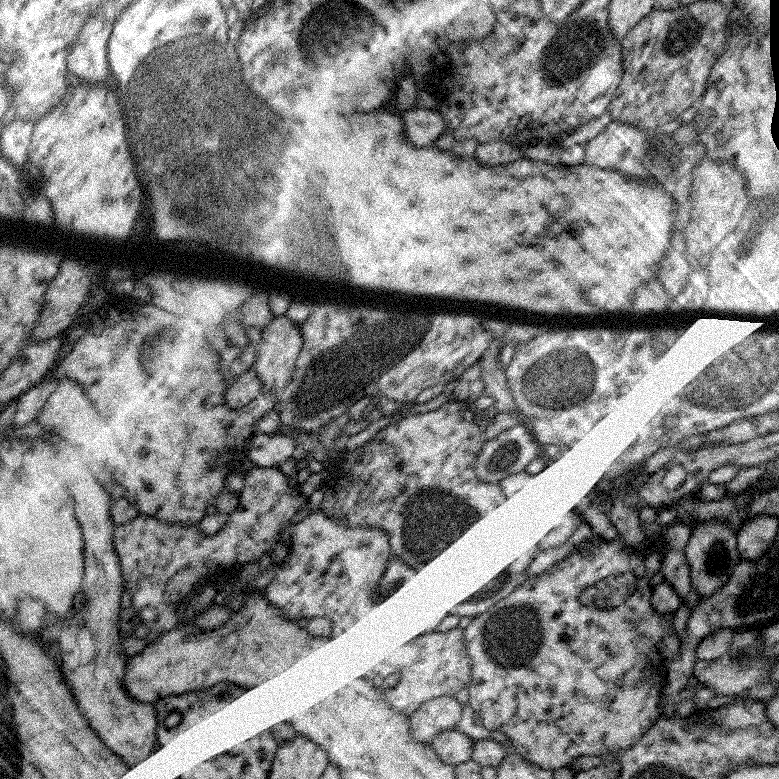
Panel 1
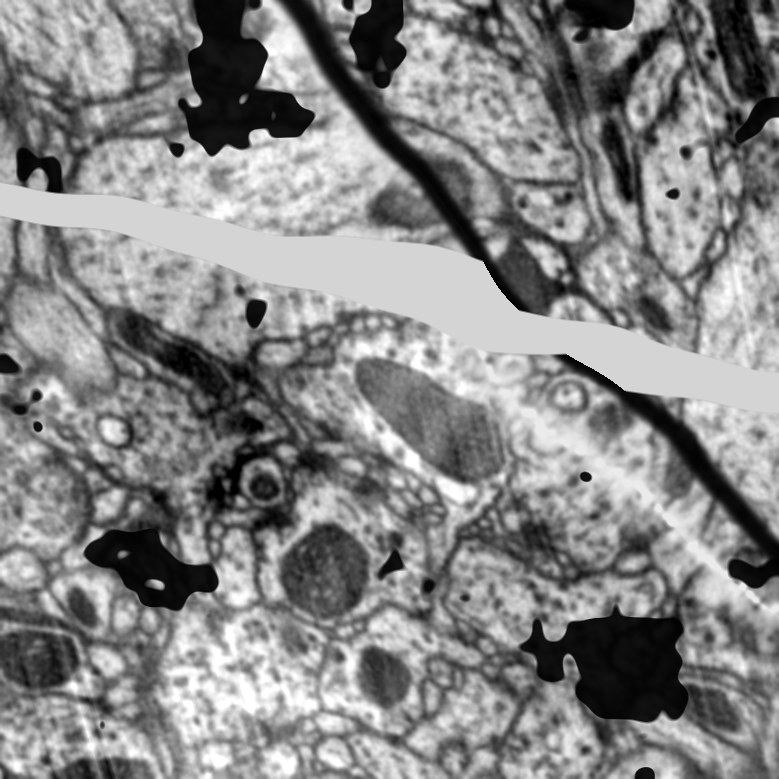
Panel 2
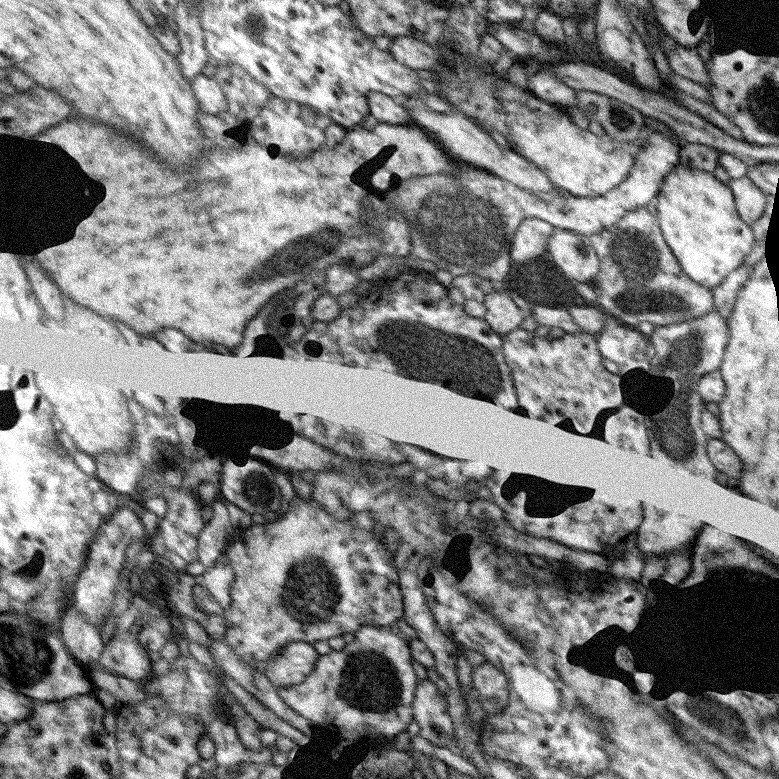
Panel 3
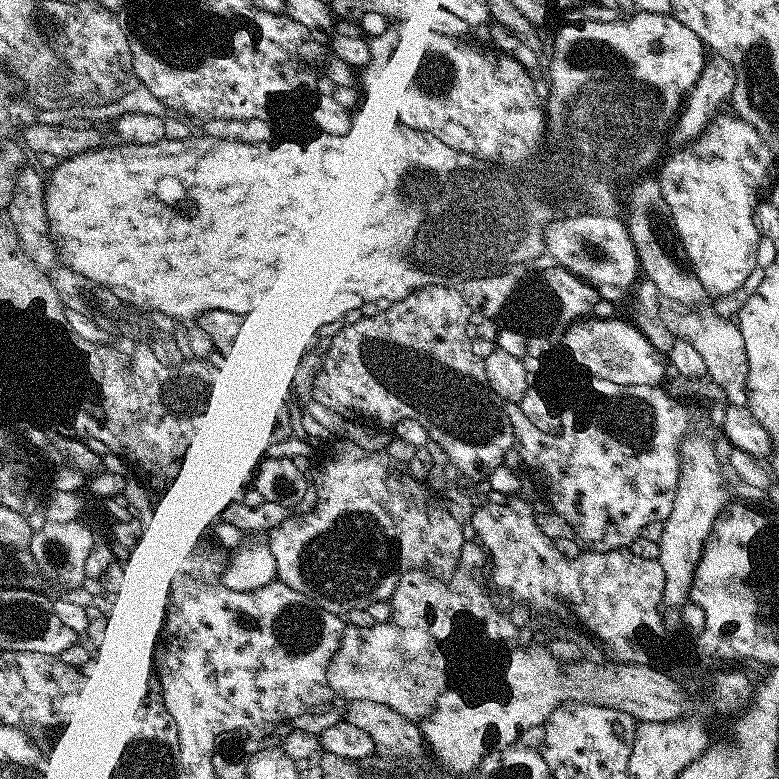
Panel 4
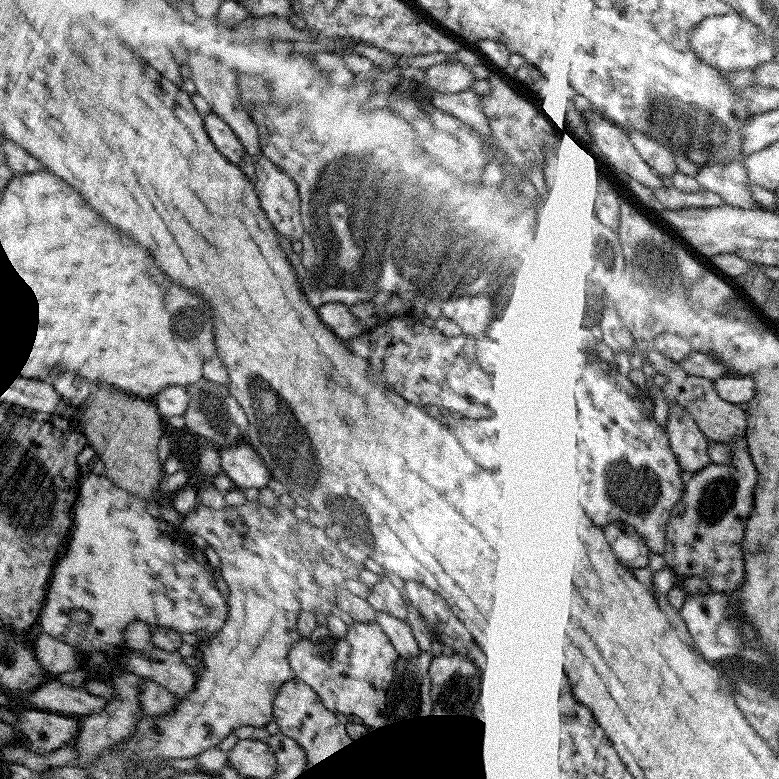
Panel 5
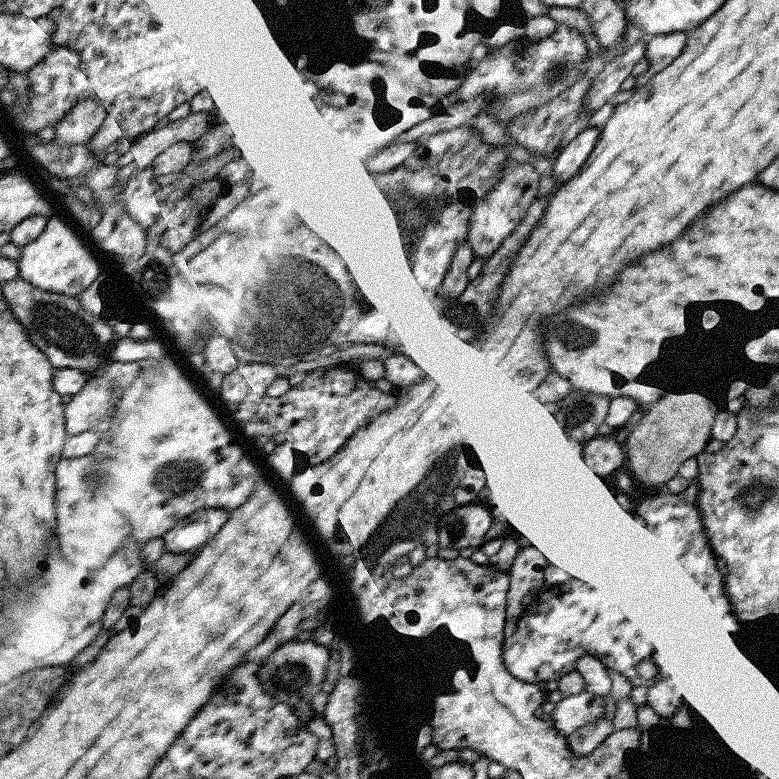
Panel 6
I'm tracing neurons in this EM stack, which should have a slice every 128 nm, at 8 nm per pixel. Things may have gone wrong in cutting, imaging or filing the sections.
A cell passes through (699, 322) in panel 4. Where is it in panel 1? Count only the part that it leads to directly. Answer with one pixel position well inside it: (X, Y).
(63, 298)

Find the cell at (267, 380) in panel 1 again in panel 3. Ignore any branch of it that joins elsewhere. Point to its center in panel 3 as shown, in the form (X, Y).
(502, 315)

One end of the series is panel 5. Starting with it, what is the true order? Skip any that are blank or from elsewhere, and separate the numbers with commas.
5, 6, 3, 2, 4, 1

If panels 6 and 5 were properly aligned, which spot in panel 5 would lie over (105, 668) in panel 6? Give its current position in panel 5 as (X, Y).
(676, 666)

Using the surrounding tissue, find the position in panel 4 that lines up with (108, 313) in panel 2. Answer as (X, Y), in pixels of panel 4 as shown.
(78, 290)

